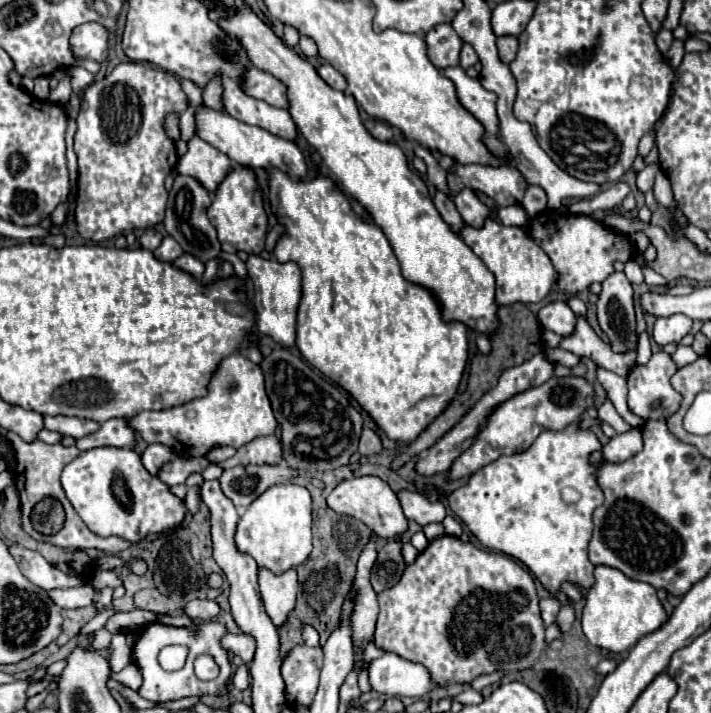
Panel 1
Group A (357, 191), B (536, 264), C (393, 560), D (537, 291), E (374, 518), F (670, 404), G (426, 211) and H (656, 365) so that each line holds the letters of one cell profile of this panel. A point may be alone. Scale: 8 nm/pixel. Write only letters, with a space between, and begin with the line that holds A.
A G
B D
C
E
F H

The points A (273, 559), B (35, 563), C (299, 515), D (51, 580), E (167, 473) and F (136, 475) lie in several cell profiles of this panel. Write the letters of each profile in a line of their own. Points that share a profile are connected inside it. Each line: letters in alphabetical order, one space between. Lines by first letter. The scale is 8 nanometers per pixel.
A C
B D
E
F

